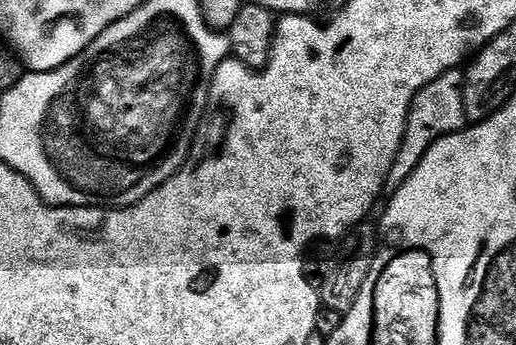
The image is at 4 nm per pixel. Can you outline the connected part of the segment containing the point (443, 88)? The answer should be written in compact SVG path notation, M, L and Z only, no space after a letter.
M460 68L447 71L439 79L425 85L417 93L417 98L413 100L413 106L409 112L407 121L407 131L403 137L399 155L395 155L395 163L391 165L391 171L385 180L386 190L398 189L419 167L423 155L427 155L430 147L441 137L446 137L452 133L460 133L466 128L467 118L465 115L465 104L463 103L463 91L465 90L465 75Z

